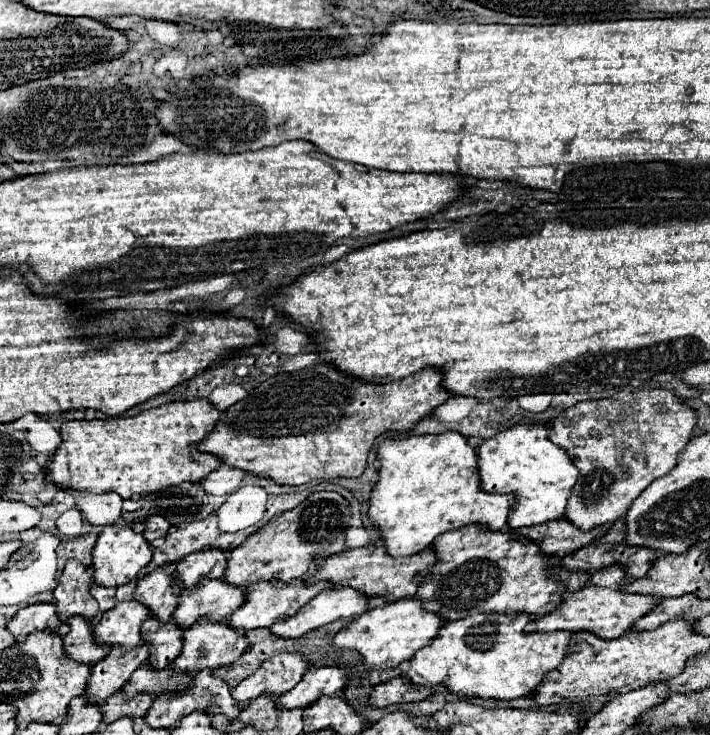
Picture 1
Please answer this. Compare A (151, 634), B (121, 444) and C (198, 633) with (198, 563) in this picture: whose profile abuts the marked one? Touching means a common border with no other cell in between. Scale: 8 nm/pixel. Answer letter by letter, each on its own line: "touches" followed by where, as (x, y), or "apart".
A: apart
B: apart
C: apart

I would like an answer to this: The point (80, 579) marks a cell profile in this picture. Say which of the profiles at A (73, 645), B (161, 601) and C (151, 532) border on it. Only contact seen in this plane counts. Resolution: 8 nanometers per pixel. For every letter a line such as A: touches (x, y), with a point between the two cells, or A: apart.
A: touches (76, 615)
B: apart
C: apart

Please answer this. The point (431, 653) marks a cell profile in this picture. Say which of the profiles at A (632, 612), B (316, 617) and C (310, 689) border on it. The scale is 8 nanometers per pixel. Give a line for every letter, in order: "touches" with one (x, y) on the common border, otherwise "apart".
A: touches (543, 632)
B: apart
C: apart

